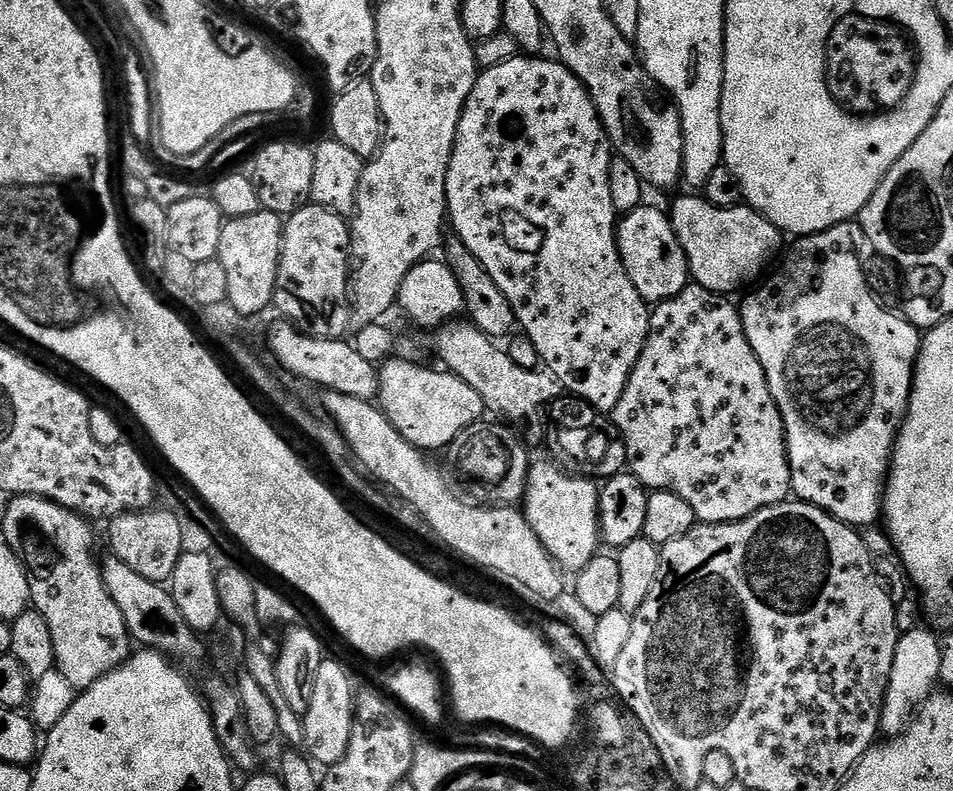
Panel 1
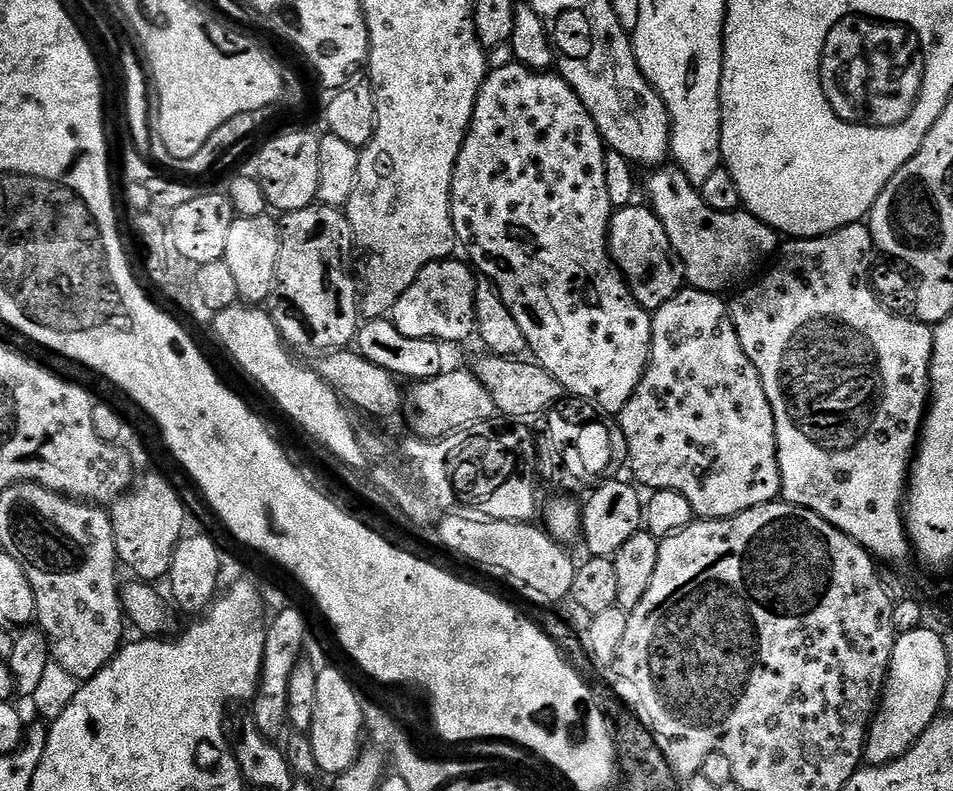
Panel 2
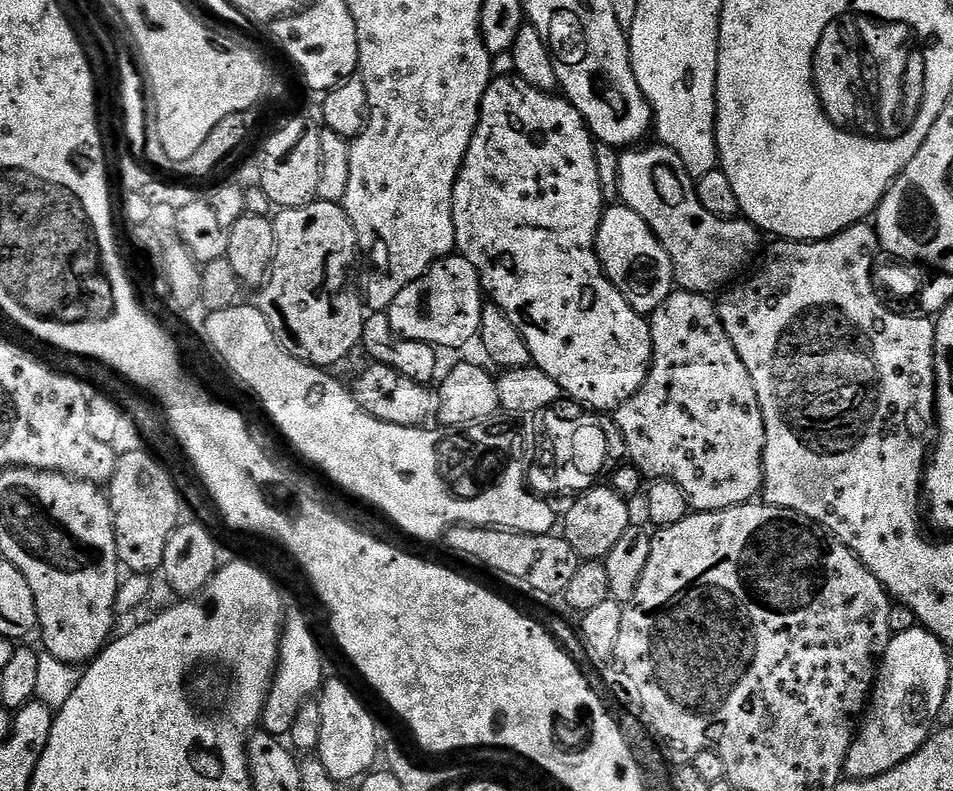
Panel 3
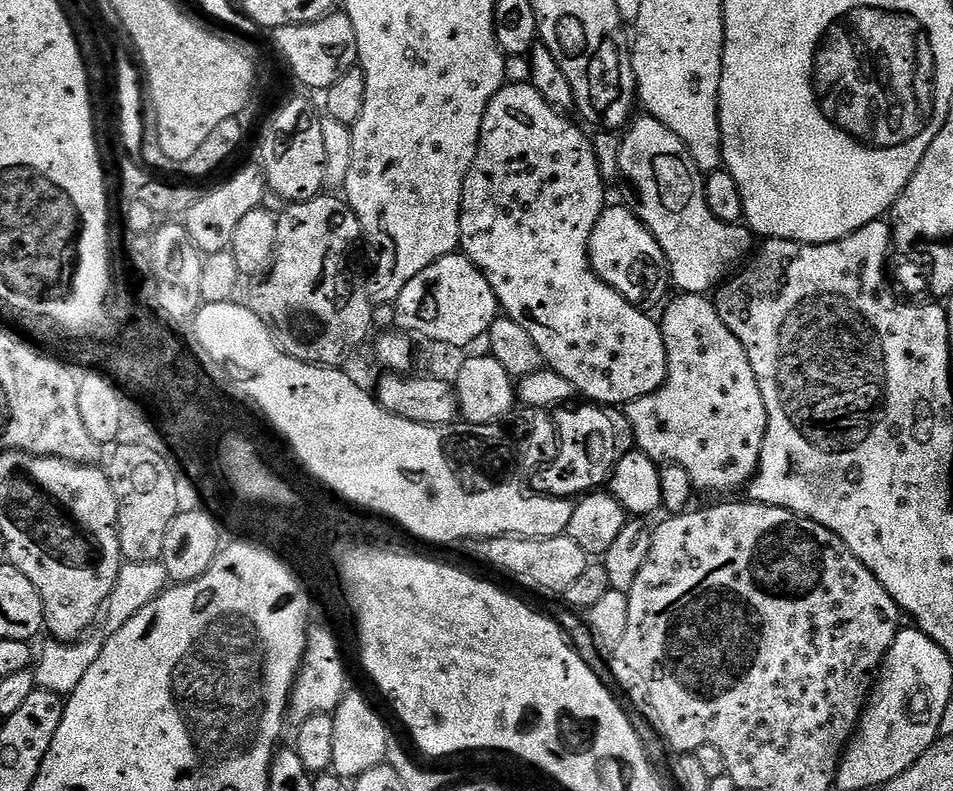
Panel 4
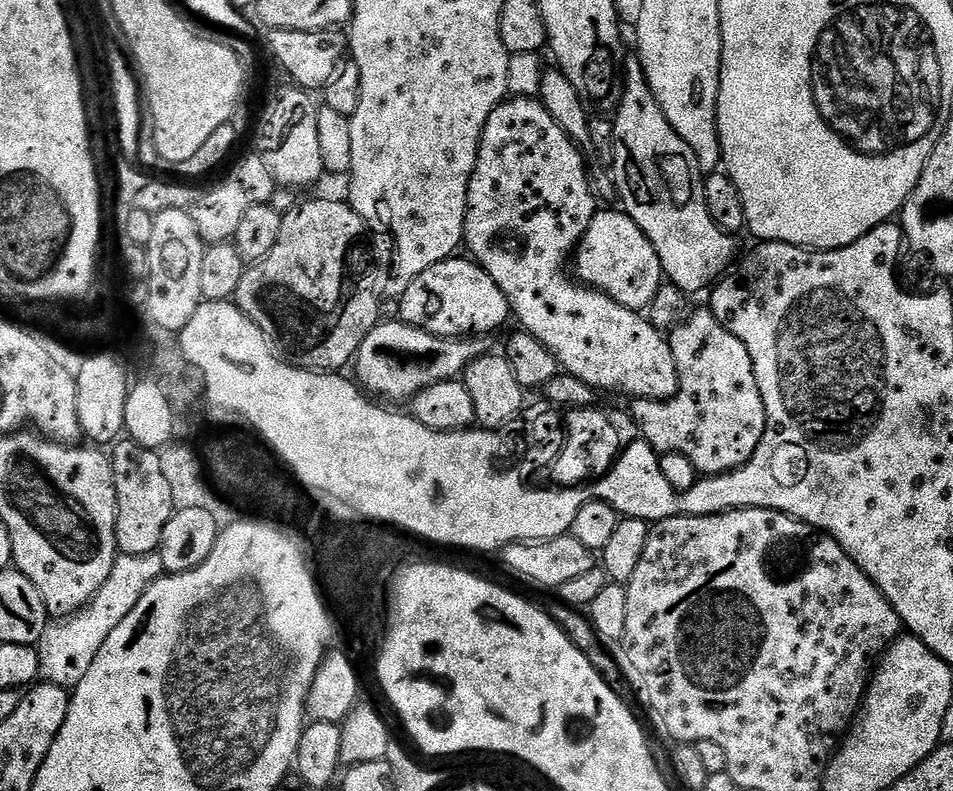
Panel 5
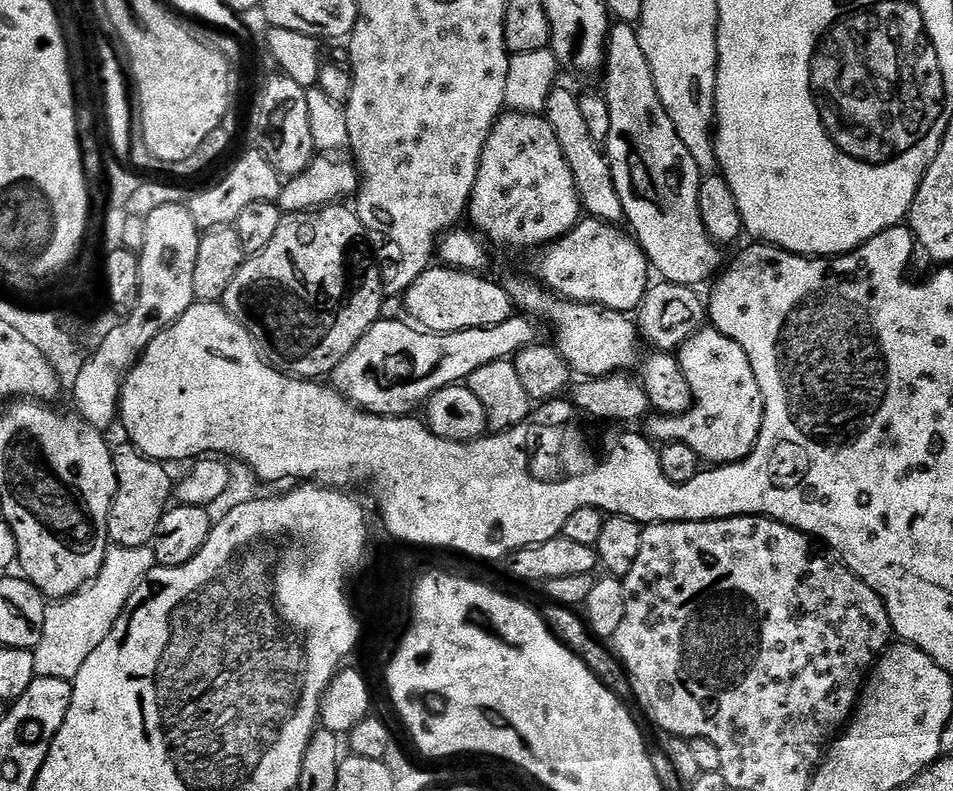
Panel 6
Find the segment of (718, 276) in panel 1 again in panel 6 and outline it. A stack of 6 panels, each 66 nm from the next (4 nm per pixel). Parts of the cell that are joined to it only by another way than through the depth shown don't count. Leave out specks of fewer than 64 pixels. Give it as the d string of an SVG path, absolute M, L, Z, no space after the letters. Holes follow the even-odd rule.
M616 22L608 30L608 46L606 49L606 59L604 64L604 85L602 91L608 97L610 106L610 134L606 141L606 155L609 164L612 166L614 174L614 186L618 186L618 196L622 202L624 211L624 220L632 223L631 231L634 233L634 239L640 248L648 257L648 263L653 269L661 272L660 276L670 283L678 283L691 286L699 286L703 280L711 281L713 277L721 271L720 252L716 241L710 238L706 226L702 222L702 214L698 210L698 190L702 173L698 170L698 162L694 162L694 157L690 155L690 150L686 150L686 142L678 138L678 130L674 130L674 122L670 122L670 114L666 114L666 106L662 106L662 98L658 98L658 90L654 86L654 74L650 74L650 62L646 62L646 54L642 54L642 42L638 42L638 31L631 24Z

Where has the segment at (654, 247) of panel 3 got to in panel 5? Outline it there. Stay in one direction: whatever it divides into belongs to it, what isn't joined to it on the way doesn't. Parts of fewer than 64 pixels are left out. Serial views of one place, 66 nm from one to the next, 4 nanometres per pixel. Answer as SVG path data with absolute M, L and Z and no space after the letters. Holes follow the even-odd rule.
M623 210L597 211L586 234L574 249L575 260L574 276L579 283L595 288L597 292L605 292L614 298L614 302L639 313L650 308L666 280L664 267L650 238L646 238L644 231Z

